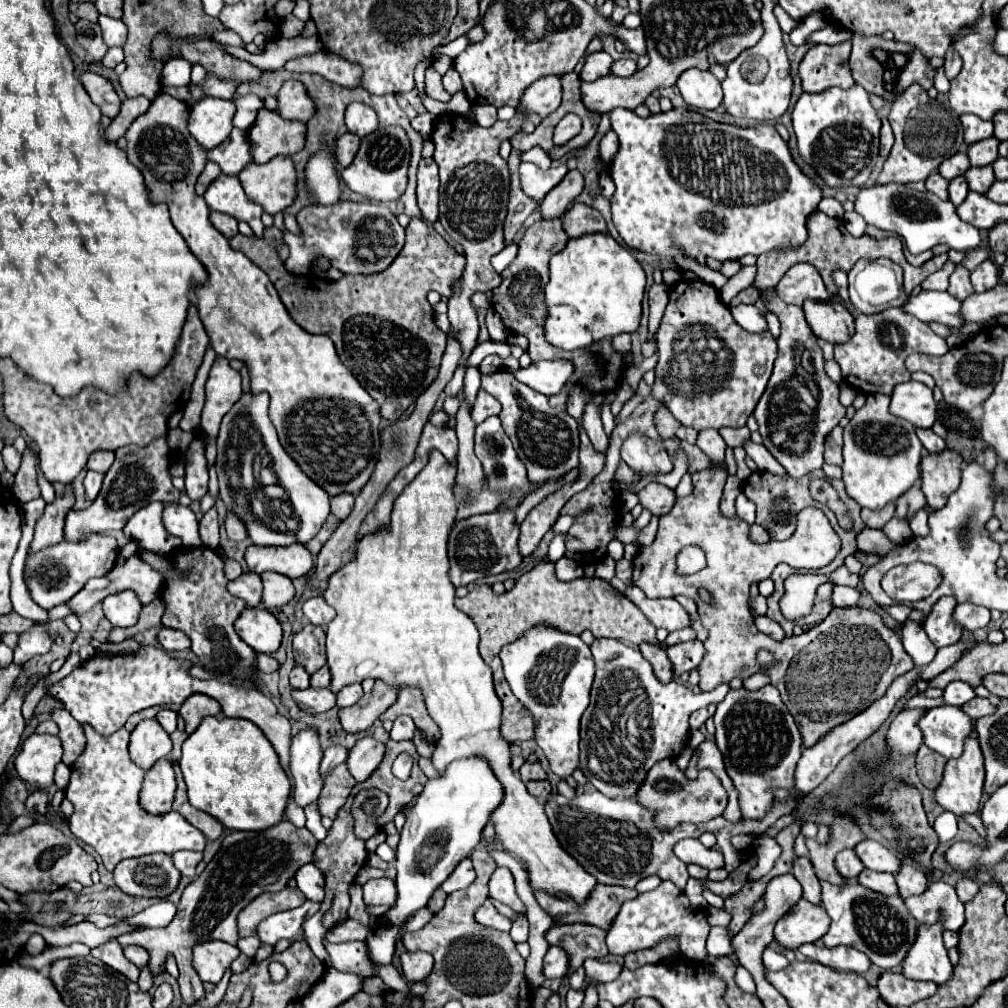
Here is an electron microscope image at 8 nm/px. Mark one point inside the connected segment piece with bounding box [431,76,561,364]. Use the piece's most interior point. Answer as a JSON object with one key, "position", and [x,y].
{"position":[474,179]}

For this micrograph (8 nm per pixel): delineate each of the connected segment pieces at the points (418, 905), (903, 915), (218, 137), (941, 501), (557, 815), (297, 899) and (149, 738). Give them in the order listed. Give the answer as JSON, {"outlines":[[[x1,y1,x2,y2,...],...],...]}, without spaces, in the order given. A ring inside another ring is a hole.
{"outlines":[[[483,758,455,760,449,764,445,774,435,780,427,780,423,792,419,794,419,800,407,814,407,822,397,846,397,900,381,916,385,922,371,926,365,938,367,956,373,968,391,964,403,924,417,910,427,906,433,892,449,878,453,868,473,852,473,848,481,840,483,826,489,822,491,812,499,806,501,800,503,786]],[[821,880,821,888,823,888,821,904,831,918,831,926,823,936,823,944,827,948,839,944,855,946,883,970,891,970,903,962,909,946,915,940,917,920,907,912,901,896,885,898,869,888,863,888,857,882,845,882,837,886,827,880]],[[203,98,195,102,195,106,191,108,189,132,197,138,201,146,211,150,229,136,233,128,231,124,233,114,235,114,233,100]],[[955,450,929,454,921,460,921,490,931,510,945,506,951,492,959,488,963,458]],[[779,790,775,792,777,804,775,808,759,822,745,822,741,820,739,824,729,824,723,816,713,818,711,822,705,824,679,824,675,830,659,830,653,824,653,814,639,806,635,800,617,800,617,798,607,798,601,792,587,792,575,798,565,798,561,794,553,794,549,802,545,804,547,818,553,826,553,832,557,834,561,846,577,858,577,862,597,878,599,884,617,884,617,886,627,886,635,888,635,884,651,874,659,874,661,880,671,880,677,884,681,890,685,888,689,874,687,866,675,856,673,846,681,838,699,838,703,832,713,832,717,836,717,846,725,854,725,862,731,862,731,866,725,866,727,872,733,872,741,860,737,856,737,850,731,844,731,838,735,834,751,834,751,832,765,832,777,818,783,814,791,814,795,808,795,798,791,792]],[[283,888,281,892,265,892,257,896,239,912,239,936,257,936,257,926,267,916,301,906,301,892,297,888]],[[155,718,139,722,131,732,129,754,139,768,149,770,157,760,165,758,169,752,171,752,171,738]]]}

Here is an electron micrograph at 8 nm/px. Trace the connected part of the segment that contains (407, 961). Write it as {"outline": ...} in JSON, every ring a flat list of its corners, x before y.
{"outline":[[403,952,401,970,407,982,419,982,433,970,433,956,427,952]]}

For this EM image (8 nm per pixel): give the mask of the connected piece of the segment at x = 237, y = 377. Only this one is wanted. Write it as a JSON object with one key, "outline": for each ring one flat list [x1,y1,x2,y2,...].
{"outline":[[215,358,205,382,205,406,201,412,199,430,205,442,213,442,219,432,221,418,241,396,241,374,229,366,227,358]]}

